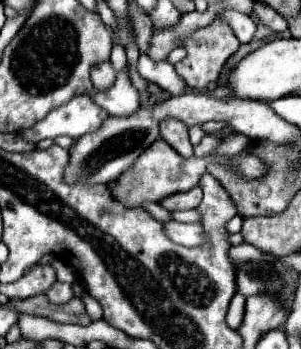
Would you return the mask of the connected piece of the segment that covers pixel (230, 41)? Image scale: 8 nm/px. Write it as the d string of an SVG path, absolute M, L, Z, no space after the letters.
M214 19L212 25L208 25L204 29L196 29L194 33L182 37L180 47L186 49L186 59L182 59L180 63L174 65L176 73L186 81L186 85L190 89L200 91L206 87L206 83L218 79L222 65L240 47L240 41L238 41L238 37L234 37L234 33L230 31L230 25L224 19Z

